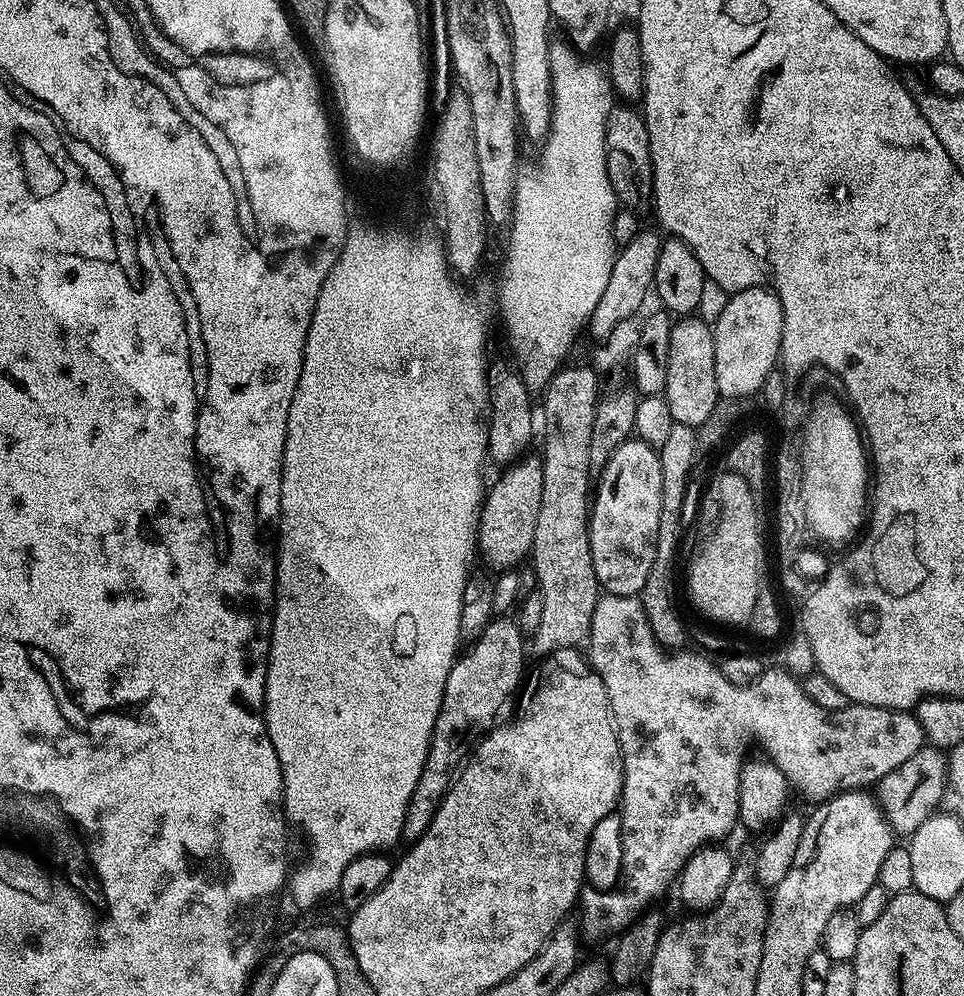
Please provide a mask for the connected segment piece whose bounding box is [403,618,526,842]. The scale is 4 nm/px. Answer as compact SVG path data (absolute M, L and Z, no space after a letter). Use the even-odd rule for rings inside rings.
M508 618L492 619L480 631L480 635L469 643L472 645L468 649L465 647L452 663L452 669L446 678L442 706L438 710L438 718L434 722L432 741L428 747L426 762L422 766L422 775L418 778L418 786L414 786L414 794L410 794L410 802L406 806L403 835L405 841L415 842L419 836L426 834L430 822L434 822L434 814L438 810L440 799L447 794L458 769L465 763L470 749L485 732L497 723L496 715L499 714L500 707L507 702L508 695L520 684L520 675L524 672L524 639L526 636L515 619L504 619Z

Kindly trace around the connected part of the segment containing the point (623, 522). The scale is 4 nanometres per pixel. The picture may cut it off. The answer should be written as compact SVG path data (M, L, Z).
M629 438L616 447L599 469L588 513L592 569L607 595L640 596L643 593L656 558L661 510L662 466L657 449L642 439Z

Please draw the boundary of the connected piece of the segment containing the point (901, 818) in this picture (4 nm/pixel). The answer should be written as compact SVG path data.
M925 746L918 750L918 754L906 758L898 770L890 770L890 774L880 779L878 799L897 837L912 837L922 822L937 815L944 803L944 788L948 784L948 759L941 749Z

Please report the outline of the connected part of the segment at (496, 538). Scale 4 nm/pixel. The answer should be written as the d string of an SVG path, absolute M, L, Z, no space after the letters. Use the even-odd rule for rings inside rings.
M524 454L515 462L507 465L496 481L491 481L480 509L480 531L478 533L478 548L488 555L490 563L496 570L512 570L517 567L520 559L527 557L534 542L534 526L538 526L538 510L542 507L542 466L543 459L539 455Z

